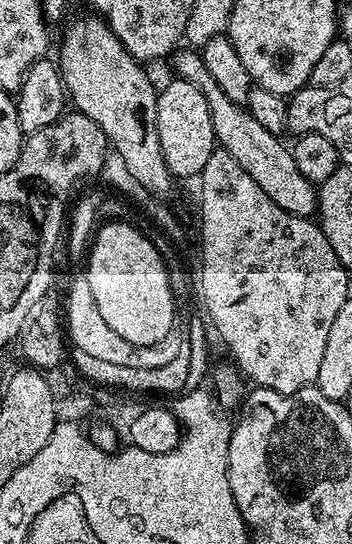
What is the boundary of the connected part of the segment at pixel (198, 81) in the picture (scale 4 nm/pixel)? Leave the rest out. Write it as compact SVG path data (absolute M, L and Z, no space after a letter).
M182 46L173 53L174 73L173 75L179 80L188 82L196 88L202 95L209 112L209 119L213 128L215 141L220 145L221 151L227 152L240 167L253 178L258 185L268 194L268 198L272 198L272 202L276 202L276 206L280 206L286 212L293 212L294 215L303 218L309 217L316 208L316 188L309 180L305 180L303 176L296 170L294 159L290 157L290 148L282 145L278 141L279 137L275 133L269 132L264 126L260 126L260 122L256 122L256 118L252 118L249 111L238 109L239 105L228 98L224 94L222 87L214 81L212 74L208 74L208 66L204 66L201 51L195 50L190 46Z

